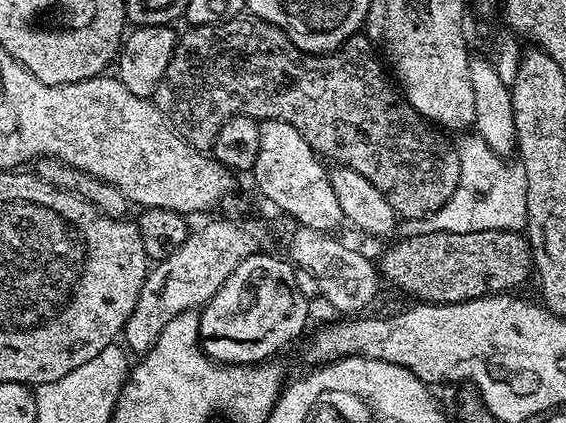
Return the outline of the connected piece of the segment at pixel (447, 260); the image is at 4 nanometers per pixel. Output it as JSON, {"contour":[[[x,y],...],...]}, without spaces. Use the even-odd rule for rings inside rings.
{"contour":[[[434,231],[433,233],[425,233],[424,235],[408,234],[406,238],[401,240],[400,243],[392,242],[390,244],[392,247],[384,253],[383,260],[378,260],[377,267],[386,282],[388,279],[393,286],[400,287],[407,295],[416,295],[414,298],[424,303],[464,303],[465,301],[480,299],[486,295],[511,293],[516,290],[514,287],[521,286],[527,278],[532,278],[533,275],[531,246],[527,243],[526,234],[518,231],[478,231],[477,233],[445,233],[444,231]]]}

